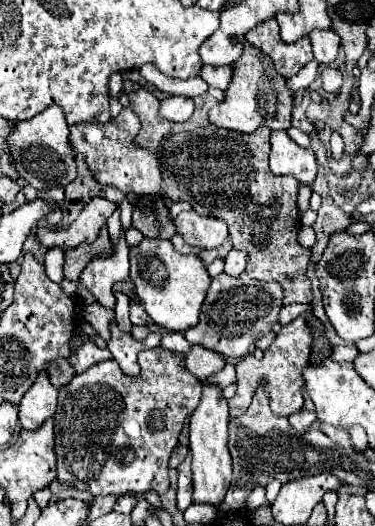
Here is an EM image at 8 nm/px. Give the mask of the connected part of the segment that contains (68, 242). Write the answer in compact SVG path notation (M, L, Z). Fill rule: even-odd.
M95 197L87 203L87 207L81 211L81 215L69 225L67 229L37 229L37 237L45 247L59 245L63 249L77 247L81 243L93 243L103 227L103 223L111 217L115 209L115 203Z

